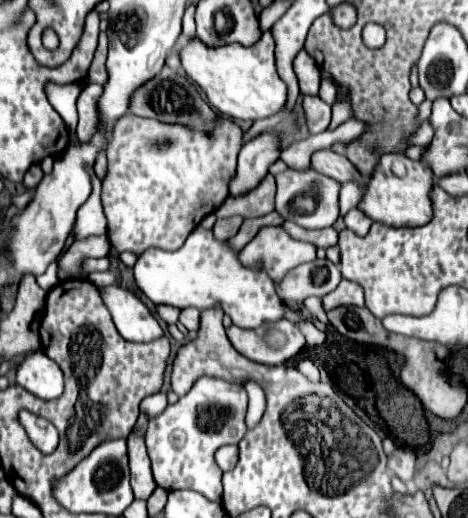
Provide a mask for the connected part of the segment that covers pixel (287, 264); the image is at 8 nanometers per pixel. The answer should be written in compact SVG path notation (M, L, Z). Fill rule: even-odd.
M281 226L261 228L259 234L241 250L241 260L247 266L261 266L273 282L281 282L289 270L315 260L315 246L293 240Z

